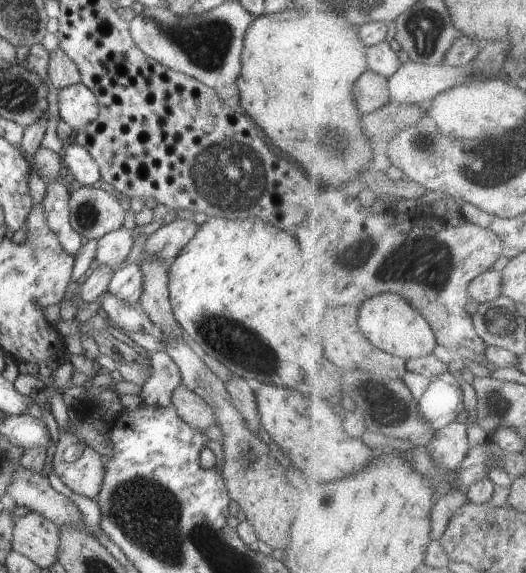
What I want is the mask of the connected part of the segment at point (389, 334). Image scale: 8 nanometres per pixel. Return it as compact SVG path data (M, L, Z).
M379 294L362 306L362 330L378 348L394 356L408 359L427 357L436 352L439 340L430 321L405 296Z

